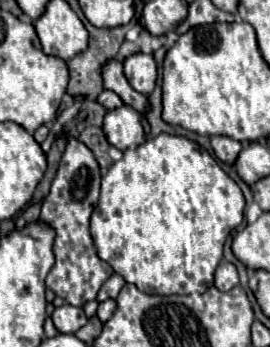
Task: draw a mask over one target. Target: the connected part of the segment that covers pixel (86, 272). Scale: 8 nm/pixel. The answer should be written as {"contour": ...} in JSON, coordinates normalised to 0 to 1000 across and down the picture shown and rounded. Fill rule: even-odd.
{"contour":[[[233,366],[211,389],[211,395],[230,386],[244,392],[248,421],[215,473],[215,496],[193,524],[185,559],[170,565],[148,611],[148,628],[185,640],[207,663],[207,692],[200,692],[207,761],[193,767],[170,801],[170,830],[185,830],[207,853],[237,859],[244,876],[311,882],[319,870],[356,865],[370,824],[422,790],[422,778],[407,772],[407,761],[363,744],[333,680],[333,617],[348,611],[370,565],[370,519],[378,519],[370,484],[341,438],[252,378]]]}

